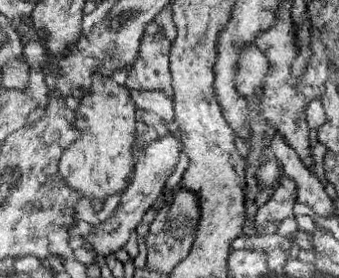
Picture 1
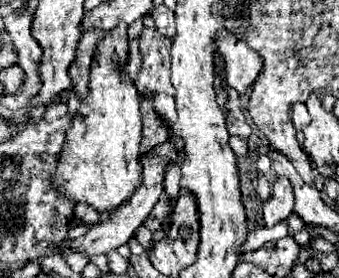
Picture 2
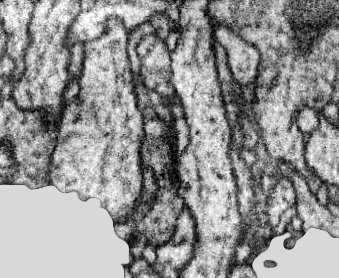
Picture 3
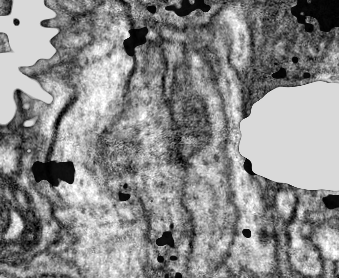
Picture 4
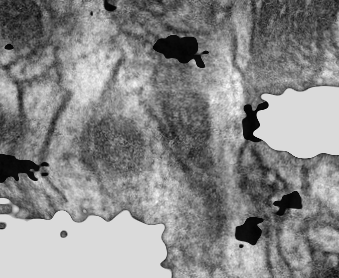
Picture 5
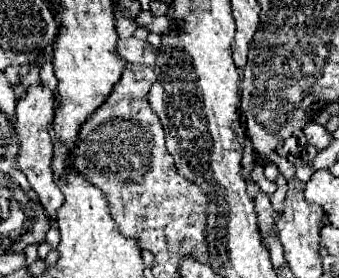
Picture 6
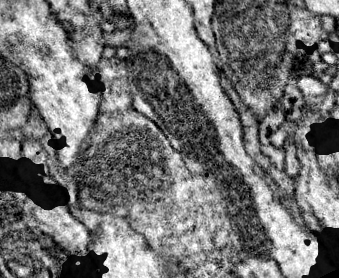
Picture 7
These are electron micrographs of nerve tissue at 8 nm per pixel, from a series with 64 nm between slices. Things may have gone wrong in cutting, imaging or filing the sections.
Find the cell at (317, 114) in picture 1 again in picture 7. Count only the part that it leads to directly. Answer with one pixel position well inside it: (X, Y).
(314, 91)

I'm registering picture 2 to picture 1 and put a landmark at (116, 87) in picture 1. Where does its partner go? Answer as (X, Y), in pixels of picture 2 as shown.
(119, 88)

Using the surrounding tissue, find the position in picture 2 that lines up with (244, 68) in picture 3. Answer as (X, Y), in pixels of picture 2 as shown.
(239, 70)

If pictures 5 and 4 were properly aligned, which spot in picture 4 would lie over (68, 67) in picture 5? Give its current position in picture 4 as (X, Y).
(74, 70)

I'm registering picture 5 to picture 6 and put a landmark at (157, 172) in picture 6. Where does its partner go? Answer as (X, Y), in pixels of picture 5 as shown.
(156, 177)

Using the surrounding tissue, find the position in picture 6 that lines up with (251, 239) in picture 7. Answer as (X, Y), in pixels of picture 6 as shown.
(215, 257)

